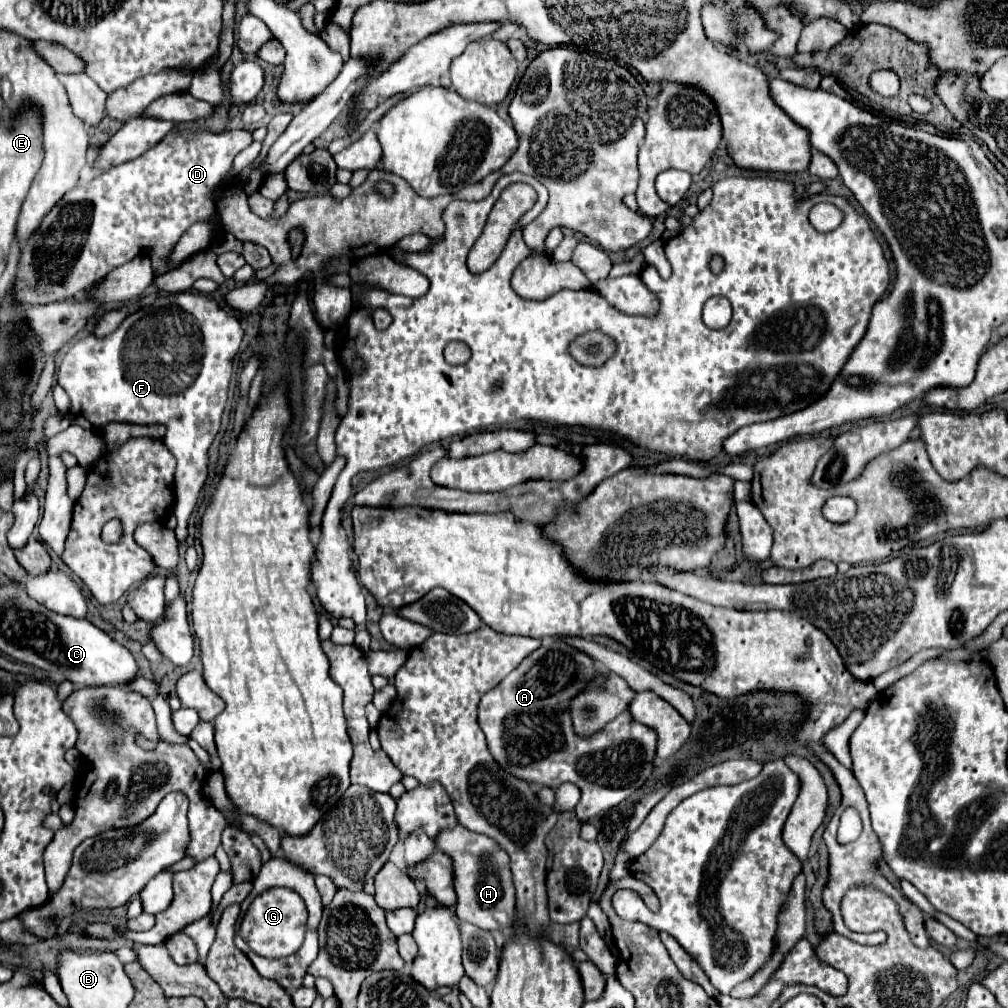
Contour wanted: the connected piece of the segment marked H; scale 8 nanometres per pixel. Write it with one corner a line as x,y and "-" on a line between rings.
458,825
454,831
442,831
436,839
436,847
450,855
454,867
452,887
456,891
456,915
462,921
468,921
476,927
486,931
504,931
512,925
512,917
516,911
516,897
510,873
510,857
494,839
468,831
466,827

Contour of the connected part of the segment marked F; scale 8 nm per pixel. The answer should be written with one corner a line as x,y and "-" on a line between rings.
196,291
166,295
162,299
156,299
152,305
142,307
142,311
138,309
140,305
128,303
122,309
104,313
104,317
100,317
96,323
96,329
92,333
94,337
90,335
78,341
64,355
64,361
58,369
58,379
70,397
72,425
80,425
82,429
94,433
102,433
102,427
106,427
108,423
128,423
128,425
160,423
166,427
166,445
178,461
174,477
174,495
176,495
174,515
178,519
176,537
178,541
184,541
188,535
188,517
196,507
198,495
206,483
208,447
212,445
212,439
220,429
220,417
226,405
228,383
232,375
232,361
240,349
244,331
236,317
226,313
216,301

